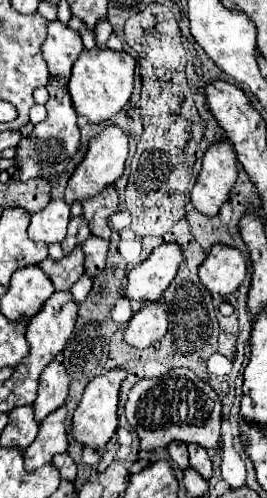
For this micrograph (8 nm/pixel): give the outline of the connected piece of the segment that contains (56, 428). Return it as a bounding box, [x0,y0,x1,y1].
[24,406,68,472]

